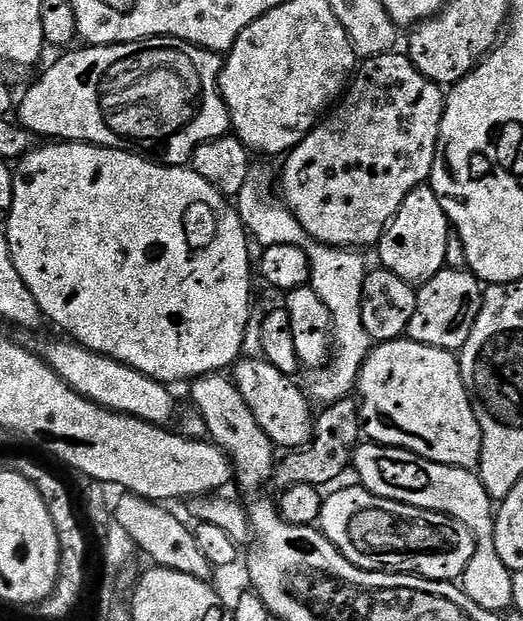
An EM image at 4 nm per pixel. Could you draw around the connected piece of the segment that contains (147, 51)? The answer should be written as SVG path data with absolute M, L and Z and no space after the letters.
M170 35L141 39L139 43L113 43L107 47L86 45L83 48L83 51L70 49L59 54L62 56L23 93L22 99L20 95L16 119L33 135L50 135L46 137L54 141L133 151L135 155L149 157L167 167L184 167L200 145L224 137L231 130L230 110L218 87L223 60L215 52L204 51Z

